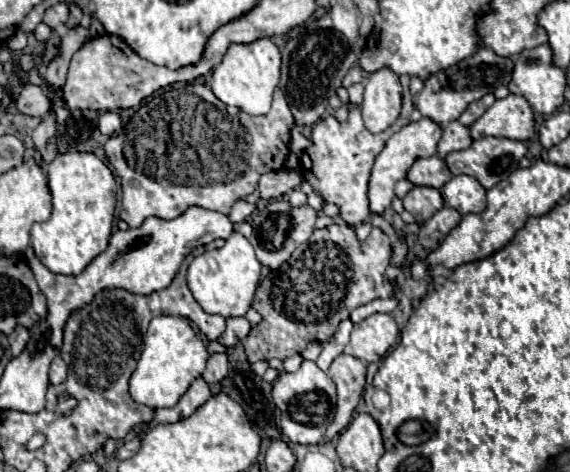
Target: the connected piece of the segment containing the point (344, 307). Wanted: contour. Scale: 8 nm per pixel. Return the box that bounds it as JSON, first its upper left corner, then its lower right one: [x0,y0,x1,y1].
[244,221,394,361]

